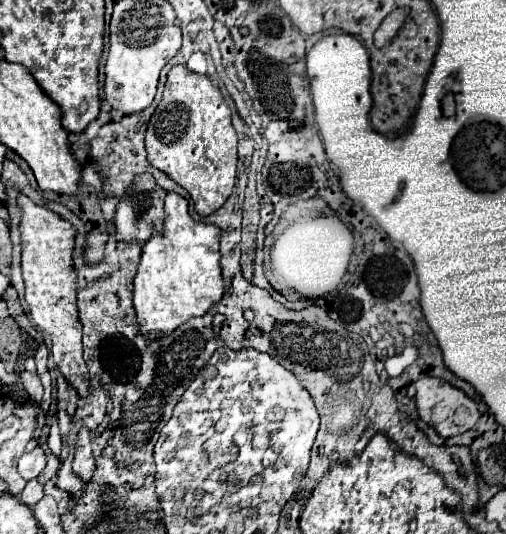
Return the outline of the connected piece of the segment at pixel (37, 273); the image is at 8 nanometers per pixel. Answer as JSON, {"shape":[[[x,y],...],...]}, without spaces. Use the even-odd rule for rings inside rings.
{"shape":[[[18,194],[18,206],[22,210],[22,274],[26,282],[26,302],[30,306],[30,316],[38,328],[50,334],[52,358],[60,374],[84,398],[88,396],[88,368],[82,358],[82,322],[76,306],[78,276],[72,262],[76,228],[68,220],[62,220],[56,212],[34,204],[24,194]]]}

